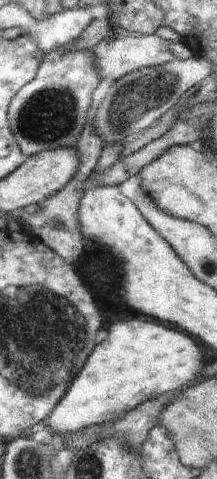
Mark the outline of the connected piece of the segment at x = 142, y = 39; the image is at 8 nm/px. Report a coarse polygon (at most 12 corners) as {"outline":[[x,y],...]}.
{"outline":[[157,35],[113,39],[96,55],[101,80],[178,58]]}

